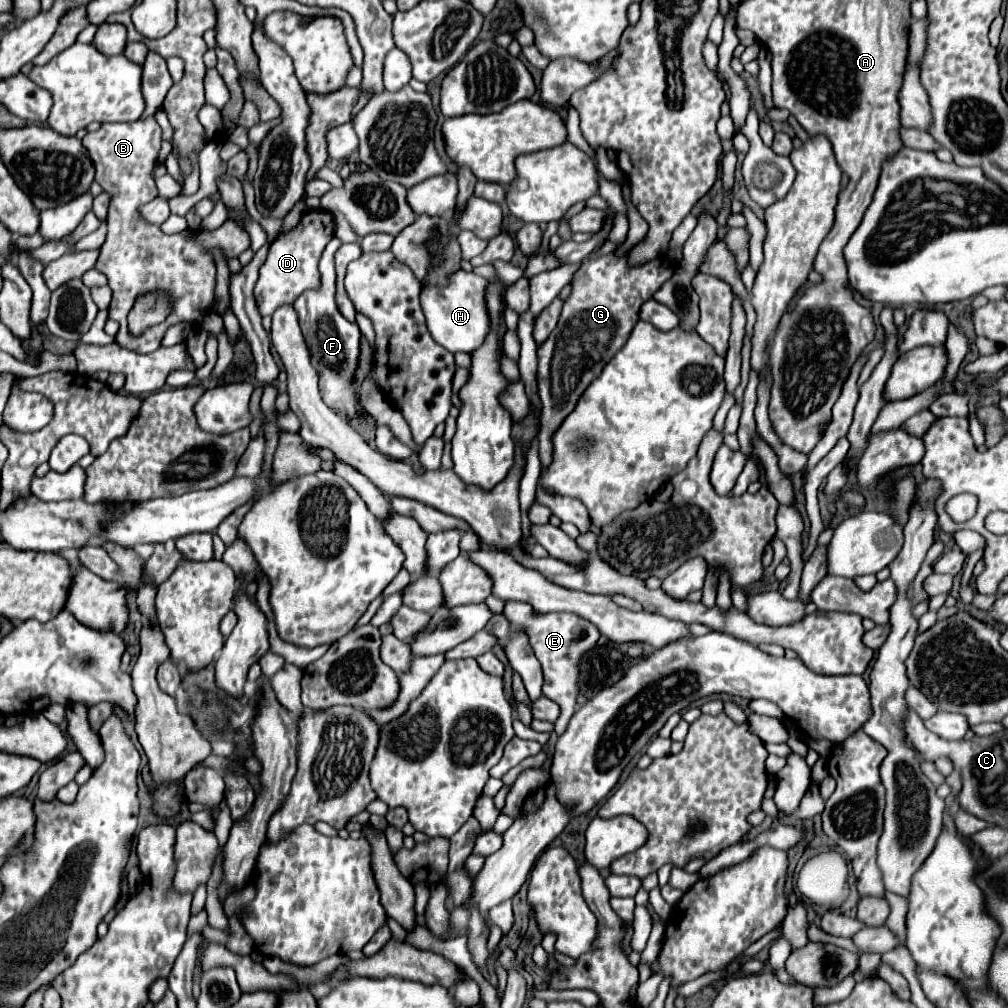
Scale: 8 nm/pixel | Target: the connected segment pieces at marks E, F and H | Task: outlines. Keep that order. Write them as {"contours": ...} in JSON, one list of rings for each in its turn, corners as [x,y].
{"contours":[[[[507,602],[505,604],[505,612],[507,620],[515,626],[523,626],[523,630],[529,636],[531,648],[537,656],[537,660],[543,666],[543,674],[545,674],[545,686],[543,686],[543,694],[557,702],[561,706],[561,716],[555,722],[555,732],[557,736],[561,736],[575,712],[575,698],[577,698],[577,662],[581,660],[583,652],[587,652],[589,648],[593,648],[599,640],[599,630],[585,618],[571,614],[571,612],[551,612],[551,614],[541,614],[541,616],[533,616],[533,608],[529,608],[529,604],[525,602]]],[[[333,238],[319,262],[321,272],[321,288],[317,292],[305,292],[295,302],[293,308],[299,318],[299,326],[303,332],[303,338],[307,342],[311,362],[319,372],[319,390],[329,408],[333,408],[337,414],[347,416],[349,420],[357,420],[361,424],[369,422],[369,414],[361,410],[359,404],[359,384],[355,382],[355,370],[359,362],[359,344],[361,344],[361,332],[357,324],[351,324],[337,312],[335,306],[335,266],[333,266],[333,254],[341,246],[339,238]]],[[[457,272],[453,280],[445,288],[423,288],[421,292],[421,308],[427,318],[427,328],[437,344],[447,348],[451,354],[455,352],[473,352],[491,332],[491,316],[485,302],[489,282],[473,272]]]]}

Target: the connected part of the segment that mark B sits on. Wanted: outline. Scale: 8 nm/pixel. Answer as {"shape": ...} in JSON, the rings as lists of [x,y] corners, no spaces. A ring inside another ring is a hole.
{"shape":[[[153,116],[145,118],[145,120],[135,120],[135,122],[115,122],[115,124],[101,124],[101,128],[97,132],[89,132],[83,140],[81,140],[89,152],[89,158],[93,160],[95,166],[95,182],[101,184],[101,188],[109,188],[109,192],[113,192],[113,200],[109,204],[109,214],[107,214],[107,240],[101,246],[101,256],[95,264],[97,270],[101,270],[107,280],[109,280],[109,288],[113,290],[113,300],[109,304],[109,318],[119,322],[119,332],[117,332],[117,342],[133,352],[141,352],[141,354],[149,354],[153,350],[157,350],[161,346],[161,338],[165,334],[165,330],[173,324],[179,322],[189,322],[191,326],[201,326],[207,310],[211,310],[213,304],[213,288],[215,288],[215,258],[211,254],[213,248],[219,248],[221,254],[225,256],[225,260],[237,258],[243,250],[249,248],[249,234],[245,230],[241,230],[233,220],[225,220],[217,230],[211,232],[189,232],[187,230],[179,232],[179,234],[165,234],[161,232],[159,226],[149,224],[143,220],[143,216],[139,214],[139,208],[143,204],[147,204],[149,200],[157,198],[157,186],[153,182],[153,168],[157,164],[157,154],[161,150],[161,128],[155,122]],[[155,292],[165,292],[167,296],[173,298],[173,306],[171,306],[171,314],[165,318],[165,322],[155,324],[151,328],[147,328],[141,336],[133,336],[129,332],[127,326],[127,314],[133,308],[135,300],[139,296],[147,296],[147,294],[155,294]]]}

